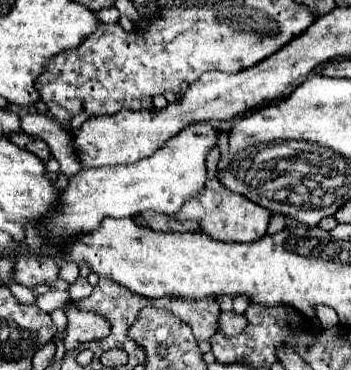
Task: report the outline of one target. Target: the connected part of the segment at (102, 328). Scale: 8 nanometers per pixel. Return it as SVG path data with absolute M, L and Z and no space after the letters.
M76 307L64 309L68 317L68 333L64 337L66 349L74 349L80 343L92 341L92 339L102 339L110 335L110 325L106 317L92 313L92 311L82 311Z

